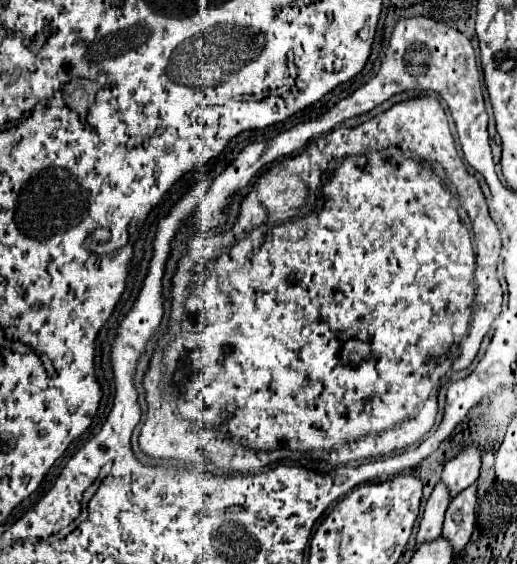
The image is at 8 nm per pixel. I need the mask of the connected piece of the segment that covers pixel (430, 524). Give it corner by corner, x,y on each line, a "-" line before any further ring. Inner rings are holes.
438,482
434,492
430,494
428,502
426,502
426,508
424,508
420,530
418,530
418,536
416,536
418,544
422,544
424,540
434,540
436,536
442,534
444,512
448,508
448,502
450,502
448,488
442,482

